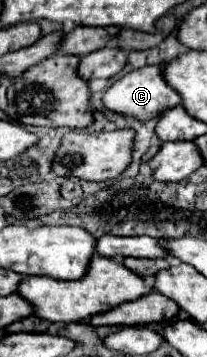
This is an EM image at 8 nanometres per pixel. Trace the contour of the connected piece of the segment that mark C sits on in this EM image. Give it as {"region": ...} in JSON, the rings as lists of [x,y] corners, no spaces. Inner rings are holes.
{"region":[[[149,65],[149,67],[135,69],[131,73],[123,75],[121,79],[117,79],[103,95],[103,105],[105,105],[105,109],[109,109],[113,113],[133,117],[133,119],[145,123],[145,121],[155,119],[155,115],[163,115],[167,109],[181,105],[181,101],[179,101],[179,95],[175,91],[171,91],[171,87],[163,81],[161,65]]]}

